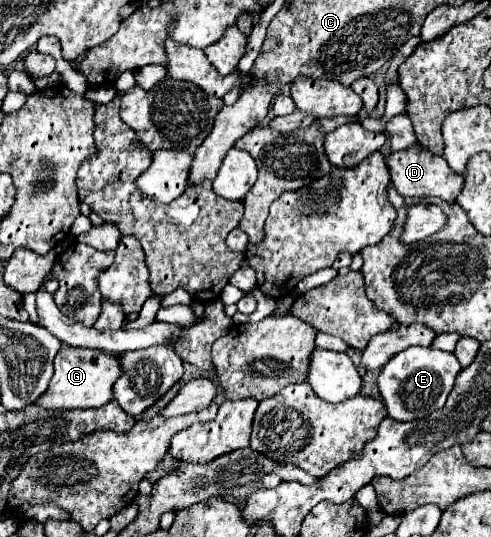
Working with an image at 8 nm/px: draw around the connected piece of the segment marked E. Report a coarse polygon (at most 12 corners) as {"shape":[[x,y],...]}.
{"shape":[[409,347],[377,379],[389,417],[441,409],[461,365],[447,351]]}

